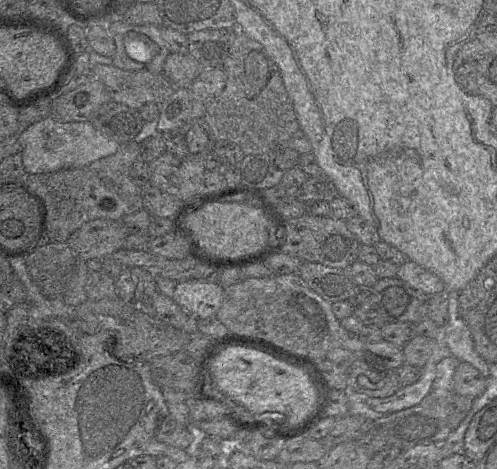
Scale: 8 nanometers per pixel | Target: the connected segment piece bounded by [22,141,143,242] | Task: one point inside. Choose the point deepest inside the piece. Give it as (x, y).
(103, 190)

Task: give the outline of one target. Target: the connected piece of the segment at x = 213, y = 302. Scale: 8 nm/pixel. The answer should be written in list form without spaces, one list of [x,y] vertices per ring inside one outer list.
[[[189,279],[177,282],[172,299],[197,319],[215,318],[223,301],[223,287]]]

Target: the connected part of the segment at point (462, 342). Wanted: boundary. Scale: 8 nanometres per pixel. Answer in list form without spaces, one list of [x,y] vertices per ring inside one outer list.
[[[446,292],[448,322],[441,330],[441,340],[459,362],[470,363],[478,370],[476,352],[471,333],[459,314],[459,292]]]

